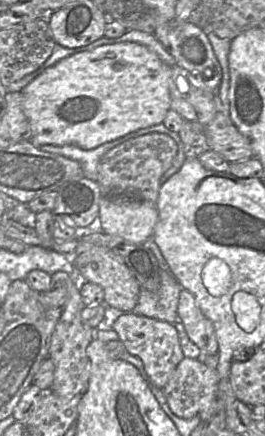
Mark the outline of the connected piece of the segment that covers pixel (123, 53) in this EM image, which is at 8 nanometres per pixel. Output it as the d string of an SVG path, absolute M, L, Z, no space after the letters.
M121 42L99 46L91 51L84 51L67 56L54 65L46 68L41 74L34 78L22 90L22 106L31 128L30 141L41 147L45 144L54 145L75 145L84 150L94 149L106 142L113 141L130 132L137 131L153 125L163 124L167 112L171 109L171 97L169 91L169 80L172 74L172 67L165 64L154 52L146 46L135 42Z

